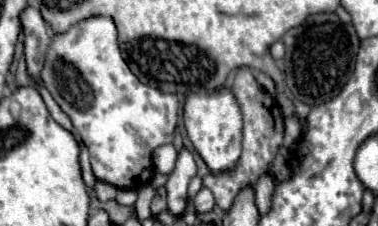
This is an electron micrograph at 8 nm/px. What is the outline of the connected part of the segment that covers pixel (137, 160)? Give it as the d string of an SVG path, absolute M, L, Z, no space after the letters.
M91 17L87 21L79 21L69 31L53 37L45 67L41 71L43 85L53 95L57 105L69 115L75 129L79 131L83 143L91 155L93 175L99 181L111 185L147 185L153 179L153 151L159 145L171 143L177 127L179 99L175 93L161 93L155 87L141 83L127 67L121 57L121 49L117 43L117 29L109 17Z

